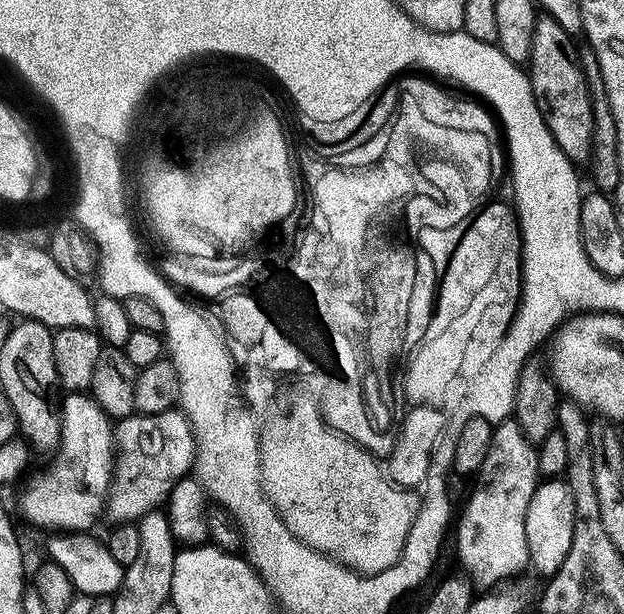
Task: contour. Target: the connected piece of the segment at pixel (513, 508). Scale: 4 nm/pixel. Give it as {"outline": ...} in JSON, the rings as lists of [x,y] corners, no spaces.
{"outline":[[[506,420],[498,422],[493,427],[493,435],[491,436],[491,448],[487,452],[487,460],[483,460],[481,469],[476,475],[477,487],[473,490],[473,495],[469,498],[469,503],[465,506],[465,511],[460,511],[459,517],[455,522],[455,534],[457,530],[457,558],[461,561],[464,577],[468,578],[477,588],[492,588],[501,585],[506,580],[512,580],[522,573],[521,569],[529,566],[529,553],[527,552],[527,532],[525,531],[525,521],[527,520],[527,508],[531,504],[531,496],[535,492],[535,488],[539,484],[539,475],[537,472],[537,451],[534,444],[529,442],[527,436],[519,428],[519,424],[514,420]]]}

